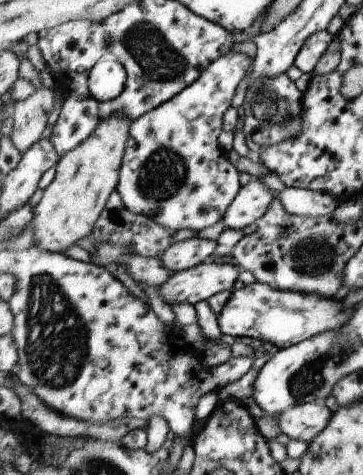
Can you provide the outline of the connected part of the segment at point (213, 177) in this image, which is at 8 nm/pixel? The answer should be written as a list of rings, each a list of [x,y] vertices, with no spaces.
[[[230,47],[224,56],[203,72],[197,82],[133,122],[117,187],[129,212],[150,216],[157,224],[174,232],[184,229],[200,232],[223,220],[243,185],[241,173],[229,160],[228,153],[222,150],[218,136],[222,134],[226,112],[232,107],[232,98],[250,64],[253,60],[248,54]]]

